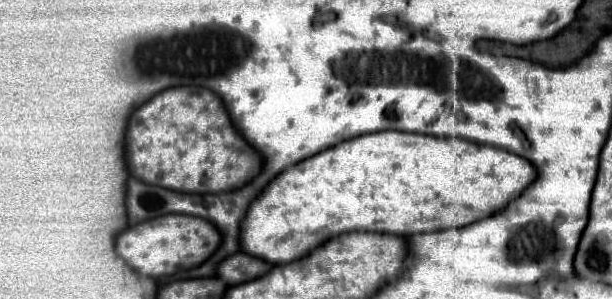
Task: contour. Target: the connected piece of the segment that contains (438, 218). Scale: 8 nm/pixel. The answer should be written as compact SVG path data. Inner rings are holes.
M378 131L342 141L278 175L250 205L242 221L242 251L274 265L310 255L328 239L350 231L416 235L458 229L482 221L518 199L536 179L536 167L510 151L478 145L462 137L432 137L404 131Z

